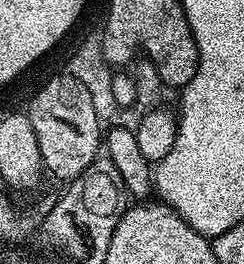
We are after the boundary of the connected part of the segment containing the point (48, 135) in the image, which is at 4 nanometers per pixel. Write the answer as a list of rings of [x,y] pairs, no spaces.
[[[65,72],[43,83],[33,102],[34,108],[28,114],[41,150],[43,169],[63,180],[77,178],[102,150],[102,120],[96,114],[90,92],[75,76]]]

